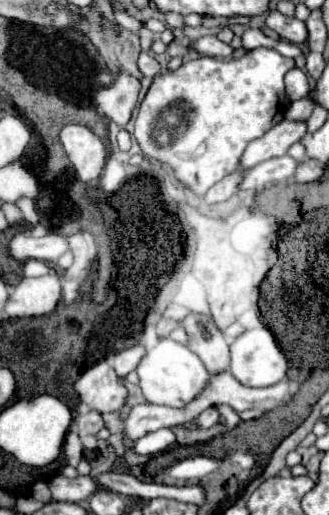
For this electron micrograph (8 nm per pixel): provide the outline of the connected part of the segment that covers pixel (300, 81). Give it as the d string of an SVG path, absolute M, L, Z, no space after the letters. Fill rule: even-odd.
M293 67L287 75L285 75L285 89L287 89L287 97L299 99L305 97L310 91L308 77L299 67Z

